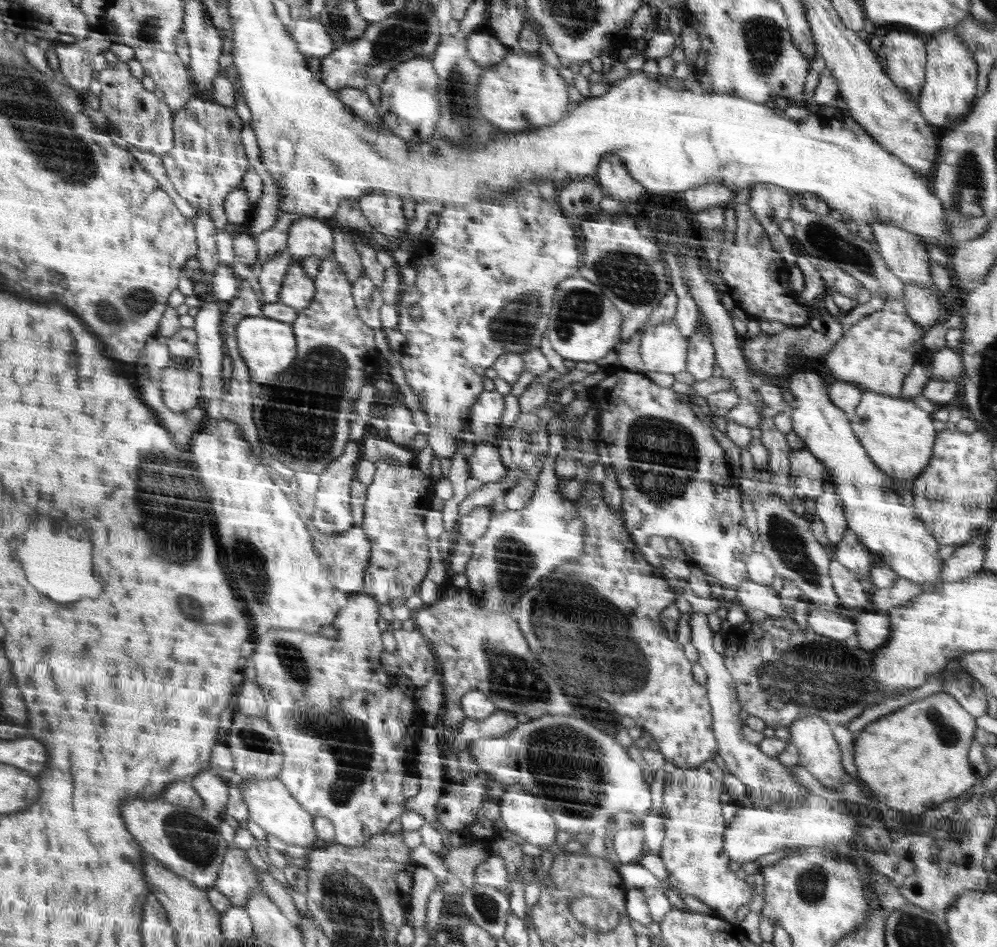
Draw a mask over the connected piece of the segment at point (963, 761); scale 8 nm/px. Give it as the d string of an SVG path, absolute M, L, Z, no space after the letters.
M937 694L912 702L872 721L855 737L854 764L858 769L858 778L872 790L875 799L892 810L920 814L930 810L930 802L936 809L938 804L960 796L964 790L979 783L980 776L970 770L972 766L968 762L968 748L974 740L974 730L974 718L958 704L957 698Z

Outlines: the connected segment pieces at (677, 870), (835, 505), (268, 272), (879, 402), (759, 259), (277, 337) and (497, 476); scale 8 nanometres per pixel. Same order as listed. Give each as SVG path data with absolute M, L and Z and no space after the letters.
M711 759L707 763L700 764L697 768L676 768L674 772L667 773L665 776L665 783L663 788L663 797L662 797L662 808L661 815L663 818L663 823L665 826L665 837L659 852L661 859L663 860L665 868L668 870L667 880L664 883L664 880L660 880L663 882L665 886L670 887L673 890L676 890L680 893L686 893L686 896L694 896L694 898L698 898L700 902L704 902L706 906L710 906L710 908L714 909L718 916L724 918L726 921L735 922L734 914L736 914L736 910L740 908L740 906L744 906L746 902L752 901L752 892L754 892L754 888L752 886L748 886L748 883L744 884L744 879L740 880L740 878L736 878L736 874L728 868L728 862L730 862L730 857L726 856L724 852L722 852L722 834L726 832L726 823L724 822L725 818L722 818L722 802L720 802L720 794L724 792L724 772L720 770L718 766L716 766L715 762Z
M828 480L824 481L823 491L816 498L817 517L825 524L826 536L831 542L831 548L826 548L830 560L835 559L835 546L842 540L848 530L843 500L838 496L835 486Z
M286 248L276 253L261 266L256 275L266 299L264 304L261 303L262 305L274 304L280 300L280 292L285 283L286 272L289 271L289 266L293 261L290 251Z
M863 389L860 402L855 406L849 420L853 424L853 432L859 437L877 467L894 480L912 482L929 465L936 440L932 416L914 406L910 399Z
M734 204L733 209L736 215L735 242L727 249L722 249L718 256L725 286L729 288L729 291L732 290L738 298L738 300L731 300L732 303L744 310L751 319L783 322L790 326L803 326L808 324L810 320L814 320L814 312L810 312L810 307L804 306L802 300L798 298L799 294L788 286L790 276L793 276L790 267L781 257L781 253L770 242L764 227L752 216L752 210L748 208L747 204Z
M264 315L243 318L236 329L237 347L240 356L247 364L252 381L260 385L276 380L277 375L292 366L297 356L297 339L293 325L280 322Z
M478 442L472 456L467 458L469 474L484 483L504 480L510 467L502 465L497 443Z

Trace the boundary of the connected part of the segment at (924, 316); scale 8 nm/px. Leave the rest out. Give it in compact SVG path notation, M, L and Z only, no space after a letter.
M906 285L903 304L909 311L910 318L924 330L929 330L938 319L940 314L940 303L937 296L930 290L916 286Z

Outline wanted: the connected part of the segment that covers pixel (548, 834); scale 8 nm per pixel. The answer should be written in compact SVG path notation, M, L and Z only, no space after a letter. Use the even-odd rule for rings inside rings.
M508 784L506 793L495 799L500 806L501 820L506 828L534 846L549 848L555 843L556 821L536 796L520 784Z

